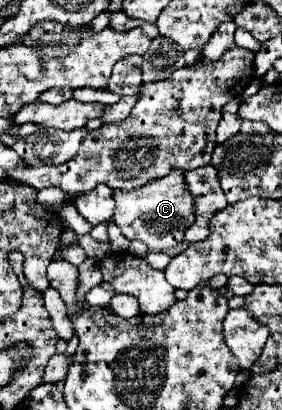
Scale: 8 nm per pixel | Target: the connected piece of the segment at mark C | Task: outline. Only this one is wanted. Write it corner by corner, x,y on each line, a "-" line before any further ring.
171,171
163,179
155,179
135,191
113,191
117,203
113,223
131,241
143,241
149,251
165,251
183,241
183,231
193,223
195,211
187,189
183,189
183,171

